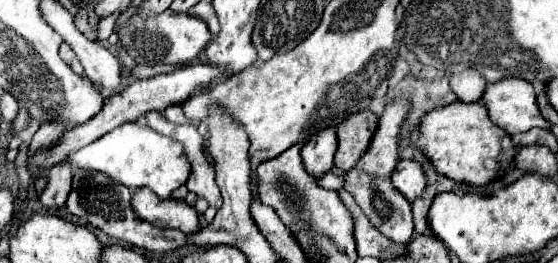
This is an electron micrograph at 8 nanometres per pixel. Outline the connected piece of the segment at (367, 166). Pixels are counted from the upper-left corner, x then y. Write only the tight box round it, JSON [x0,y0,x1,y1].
[343,98,413,244]

